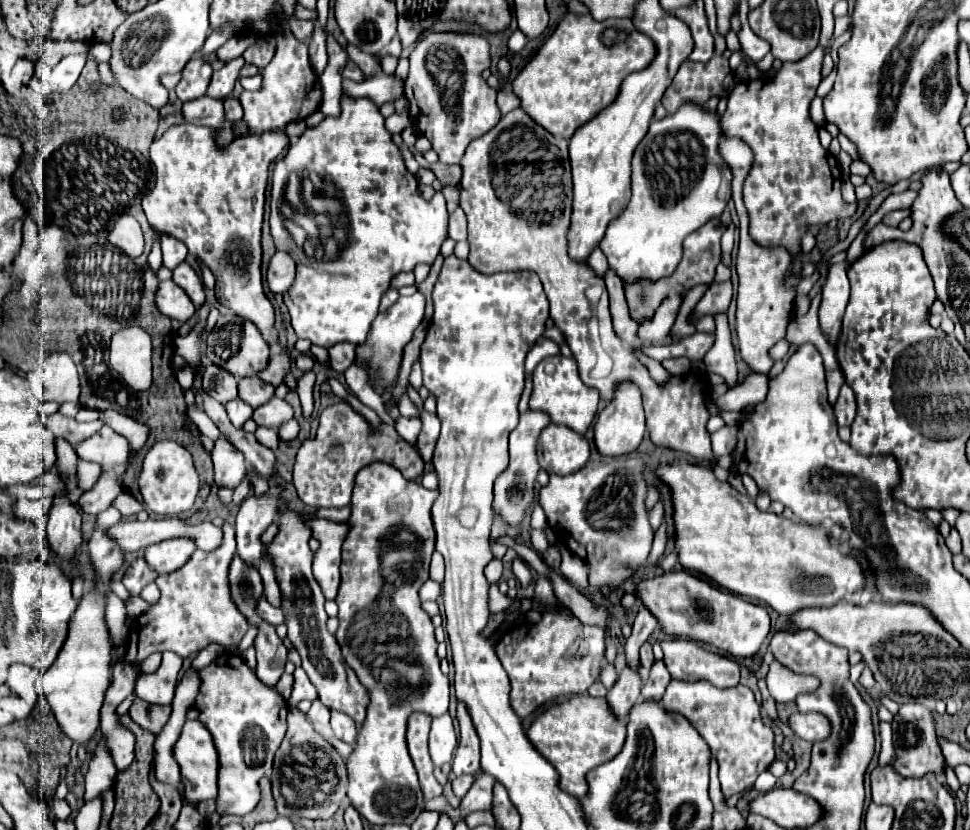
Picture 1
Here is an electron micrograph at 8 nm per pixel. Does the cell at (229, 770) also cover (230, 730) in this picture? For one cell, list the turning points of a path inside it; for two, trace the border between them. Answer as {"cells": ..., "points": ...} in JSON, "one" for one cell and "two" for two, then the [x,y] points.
{"cells":"one","points":[[237,771]]}

